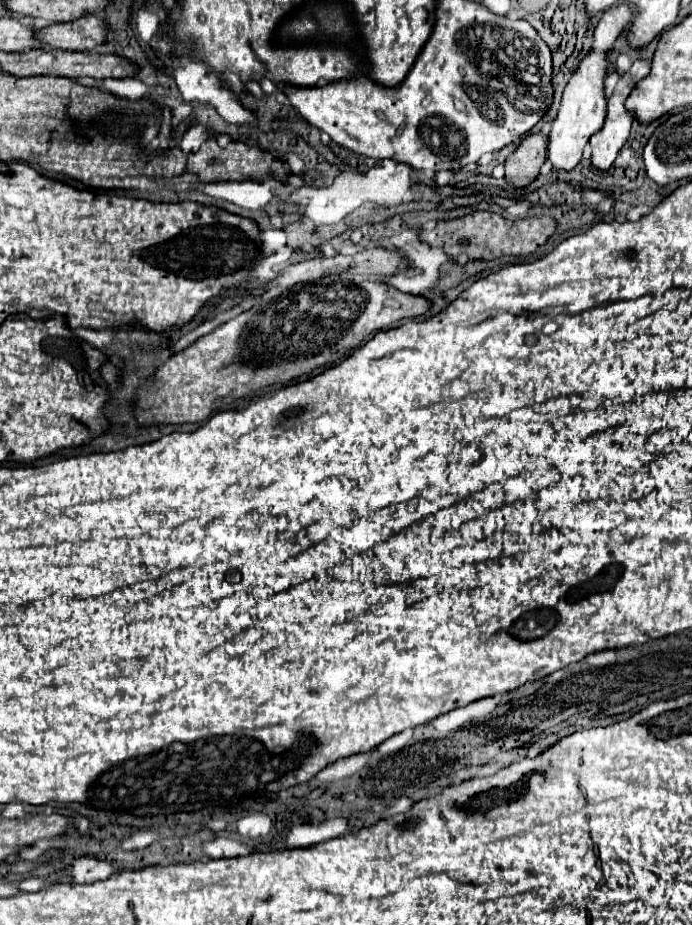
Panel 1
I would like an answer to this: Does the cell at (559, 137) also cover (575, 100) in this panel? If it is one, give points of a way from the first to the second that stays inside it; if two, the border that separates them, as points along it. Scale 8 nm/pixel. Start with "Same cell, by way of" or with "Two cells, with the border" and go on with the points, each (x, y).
Same cell, by way of (568, 120)

